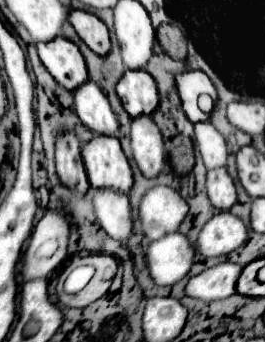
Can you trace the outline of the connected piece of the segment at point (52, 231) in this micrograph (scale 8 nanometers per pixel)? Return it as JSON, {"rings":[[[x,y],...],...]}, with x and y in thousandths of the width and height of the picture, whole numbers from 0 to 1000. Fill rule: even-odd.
{"rings":[[[174,617],[166,635],[136,652],[106,722],[83,740],[83,822],[121,822],[174,810],[211,787],[242,757],[257,728],[257,652],[242,623]]]}

